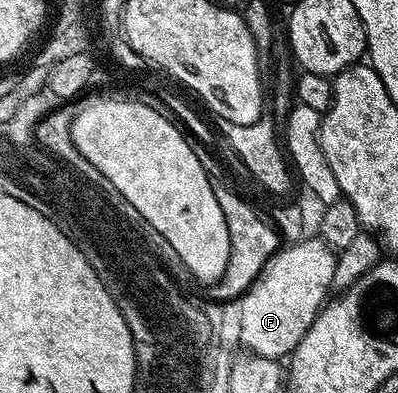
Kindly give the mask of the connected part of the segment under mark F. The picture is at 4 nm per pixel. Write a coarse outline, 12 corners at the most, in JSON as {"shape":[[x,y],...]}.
{"shape":[[275,252],[238,300],[253,355],[290,356],[328,302],[336,252]]}

